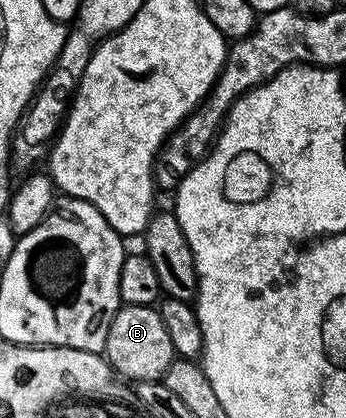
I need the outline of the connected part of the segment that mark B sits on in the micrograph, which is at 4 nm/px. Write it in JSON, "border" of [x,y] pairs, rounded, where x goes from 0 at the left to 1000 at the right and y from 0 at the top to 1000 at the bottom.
{"border":[[[353,730],[321,768],[321,787],[309,787],[298,849],[353,909],[384,907],[387,919],[457,914],[506,856],[494,806],[483,799],[483,778],[471,778],[462,742],[451,732]]]}

